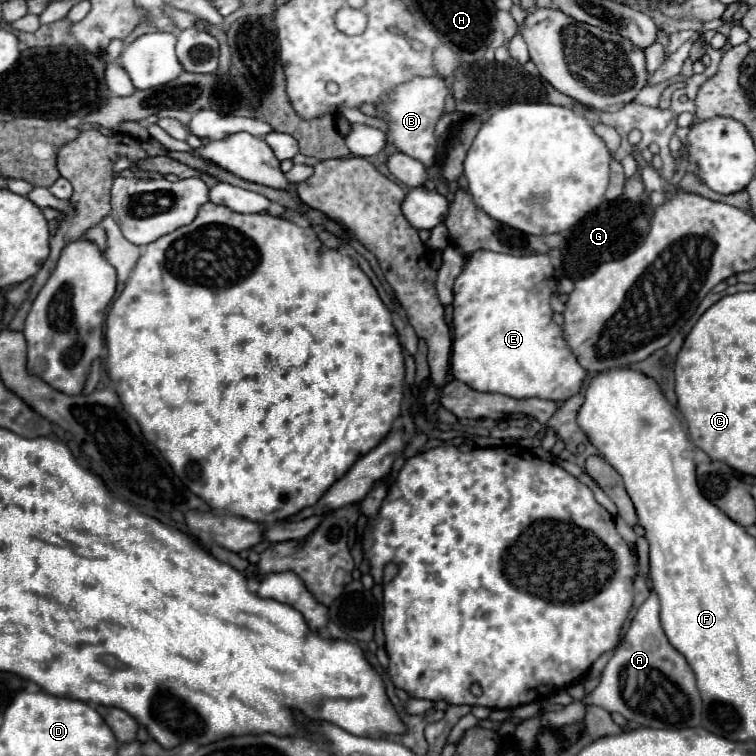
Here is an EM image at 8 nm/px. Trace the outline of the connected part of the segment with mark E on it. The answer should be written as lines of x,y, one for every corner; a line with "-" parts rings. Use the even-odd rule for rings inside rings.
477,251
473,253
467,263
463,273
457,277
455,281
455,299
453,299
453,357
451,357
451,371
455,375
455,379
467,383
469,387
473,387
475,391
491,391
491,393
503,393
515,399
525,399
525,397
541,397
541,399
555,399
555,401
567,401
571,395
579,393
587,371
577,363
575,355
571,353
571,349
567,347
563,333
559,329
559,325
553,323
553,309
549,307
549,299
555,295
557,289
557,277
555,277
555,269
549,261
547,255
505,255
505,253
495,253
495,251

